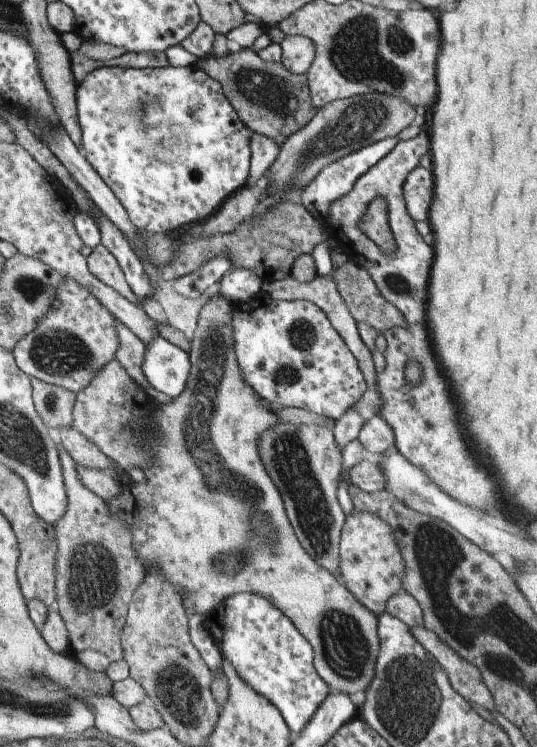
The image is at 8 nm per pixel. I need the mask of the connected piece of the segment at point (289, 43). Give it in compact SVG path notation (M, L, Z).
M286 35L279 44L282 50L282 64L292 74L305 74L315 57L314 42L308 36Z

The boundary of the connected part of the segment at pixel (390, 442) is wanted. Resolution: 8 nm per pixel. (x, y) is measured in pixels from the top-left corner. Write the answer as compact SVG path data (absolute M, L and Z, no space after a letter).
M374 415L364 423L358 440L366 448L367 456L372 458L382 457L392 446L397 448L394 432L381 416Z

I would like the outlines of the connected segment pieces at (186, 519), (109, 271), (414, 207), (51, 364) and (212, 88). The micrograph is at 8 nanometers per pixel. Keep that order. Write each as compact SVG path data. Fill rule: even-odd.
M215 294L212 296L209 300L206 301L206 303L203 305L201 308L201 312L199 314L199 319L198 319L198 324L197 327L194 331L193 339L191 341L191 347L190 347L190 352L189 352L189 358L190 358L190 376L188 376L188 380L186 380L186 388L184 388L184 392L178 396L178 398L173 398L172 402L170 404L154 404L153 406L153 411L148 418L142 418L142 420L138 420L140 422L140 426L142 426L142 430L144 430L144 436L142 438L138 438L138 444L142 446L142 442L140 440L144 440L144 450L150 450L150 452L154 452L154 456L152 458L156 458L158 462L152 462L152 470L150 470L150 466L144 470L144 474L146 474L146 482L142 484L142 482L136 482L136 481L131 481L128 484L121 484L121 489L120 489L120 496L118 498L114 498L111 500L104 500L106 502L106 505L108 507L108 510L110 511L111 514L117 515L119 518L124 520L126 524L128 524L128 528L130 528L130 532L132 532L132 548L134 548L134 552L136 552L136 558L142 562L142 566L144 566L144 571L145 572L150 572L154 566L164 574L164 578L172 584L174 587L174 590L181 596L183 606L188 614L188 617L193 615L193 614L206 614L209 613L211 610L214 610L221 602L224 602L227 598L230 598L232 595L235 594L242 594L244 593L250 593L250 594L256 594L262 598L266 598L268 602L274 604L282 614L286 614L288 618L294 623L294 626L302 633L302 636L306 638L306 640L310 643L310 646L313 648L313 662L314 662L314 668L316 668L316 672L320 674L320 678L326 682L327 686L330 686L330 688L334 688L334 690L338 690L342 694L358 694L358 692L366 692L368 690L368 686L372 684L372 678L374 678L374 671L376 668L376 661L377 661L377 656L379 653L379 648L380 648L380 640L378 638L378 621L379 621L379 616L374 614L371 610L368 610L365 606L362 606L360 602L358 602L358 599L355 598L355 596L349 592L349 590L341 583L341 581L338 580L338 578L334 578L326 568L323 566L320 566L303 548L302 545L300 544L300 541L298 540L298 537L296 536L296 532L294 532L294 528L292 524L290 524L290 520L288 520L288 516L286 514L286 509L284 508L284 502L282 500L282 496L280 492L278 492L278 488L272 480L270 480L270 476L268 476L268 472L266 472L266 468L264 468L264 464L262 464L262 460L260 460L260 454L258 454L258 440L260 440L260 436L268 430L268 428L272 428L272 426L276 426L276 424L283 424L284 426L286 425L284 420L280 420L278 416L274 416L272 414L272 404L270 402L266 402L264 398L260 398L256 392L254 392L254 388L250 386L250 384L246 384L244 382L244 378L242 378L242 372L240 372L240 366L238 366L238 360L236 360L236 352L234 352L234 338L232 338L232 314L236 312L236 305L234 302L230 302L230 300L226 300L226 298L222 298L222 296L218 296L218 294Z
M102 243L92 249L92 253L87 257L87 265L88 270L99 281L118 291L118 294L127 298L132 304L140 304L138 297L126 282L124 272L122 272L118 261Z
M418 165L404 182L404 202L408 208L408 214L414 221L428 221L430 218L430 204L434 196L434 180L432 172Z
M64 276L50 310L36 322L34 330L10 348L18 368L32 379L58 385L78 394L90 386L92 378L110 362L120 348L114 324L122 324L106 310L94 294L74 278Z
M189 65L185 67L155 67L155 68L120 68L120 66L102 67L88 72L84 80L77 85L75 91L77 115L82 130L82 147L86 160L94 167L96 173L104 180L104 184L112 190L120 204L126 210L128 218L140 230L154 234L170 233L180 226L203 222L228 198L247 184L249 177L250 160L252 160L252 148L250 148L250 136L253 132L242 122L238 112L224 94L224 89L216 80L204 70Z

